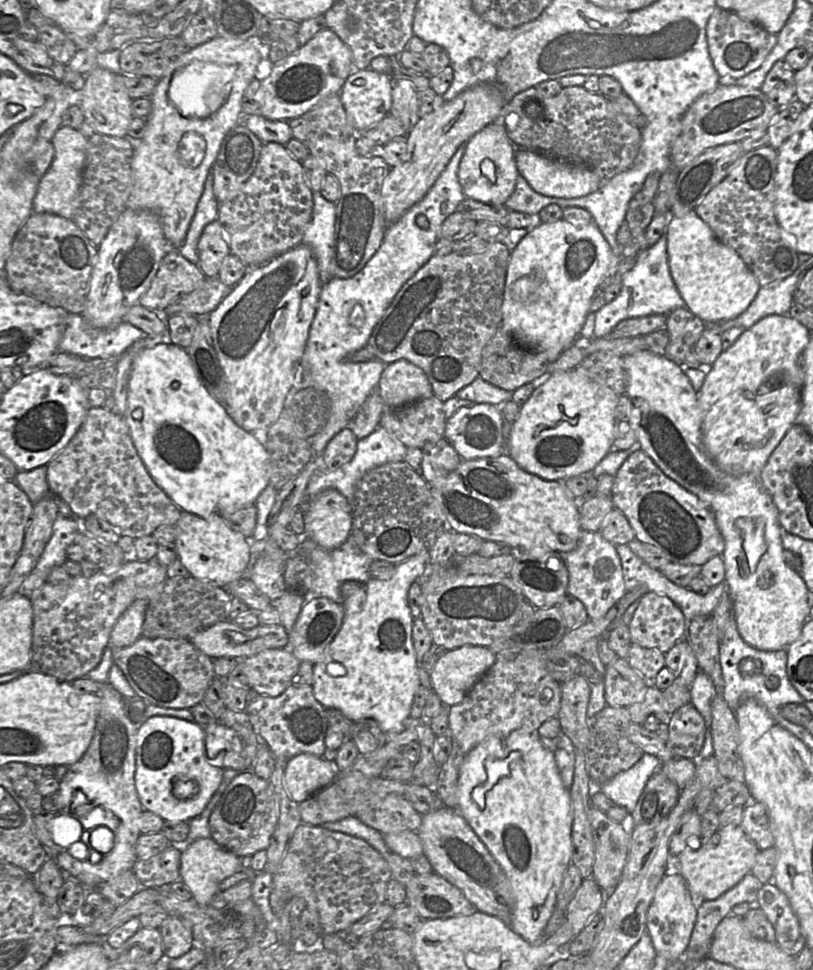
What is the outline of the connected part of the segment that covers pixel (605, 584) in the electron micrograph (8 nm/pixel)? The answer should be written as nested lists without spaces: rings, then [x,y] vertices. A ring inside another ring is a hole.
[[[582,530],[575,549],[560,553],[569,573],[568,594],[578,598],[586,607],[590,620],[598,620],[626,594],[620,557],[616,546],[599,531]]]

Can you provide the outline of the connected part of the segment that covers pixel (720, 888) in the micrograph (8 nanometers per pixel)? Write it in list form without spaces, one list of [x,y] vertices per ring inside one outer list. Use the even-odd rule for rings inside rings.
[[[740,825],[719,827],[710,835],[702,835],[700,840],[689,841],[687,848],[678,856],[680,874],[691,894],[698,894],[704,900],[714,900],[751,872],[759,851]]]

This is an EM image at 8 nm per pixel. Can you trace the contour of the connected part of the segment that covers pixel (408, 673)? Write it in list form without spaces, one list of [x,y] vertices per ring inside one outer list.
[[[429,553],[414,555],[396,565],[393,576],[387,580],[370,578],[345,599],[342,625],[328,645],[322,661],[313,665],[312,689],[315,699],[324,708],[340,710],[352,722],[374,719],[383,733],[410,716],[415,692],[418,688],[418,665],[412,642],[414,618],[408,606],[410,586],[423,574],[429,563]]]

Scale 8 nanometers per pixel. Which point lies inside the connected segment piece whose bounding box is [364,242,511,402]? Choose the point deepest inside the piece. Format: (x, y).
(442, 318)

